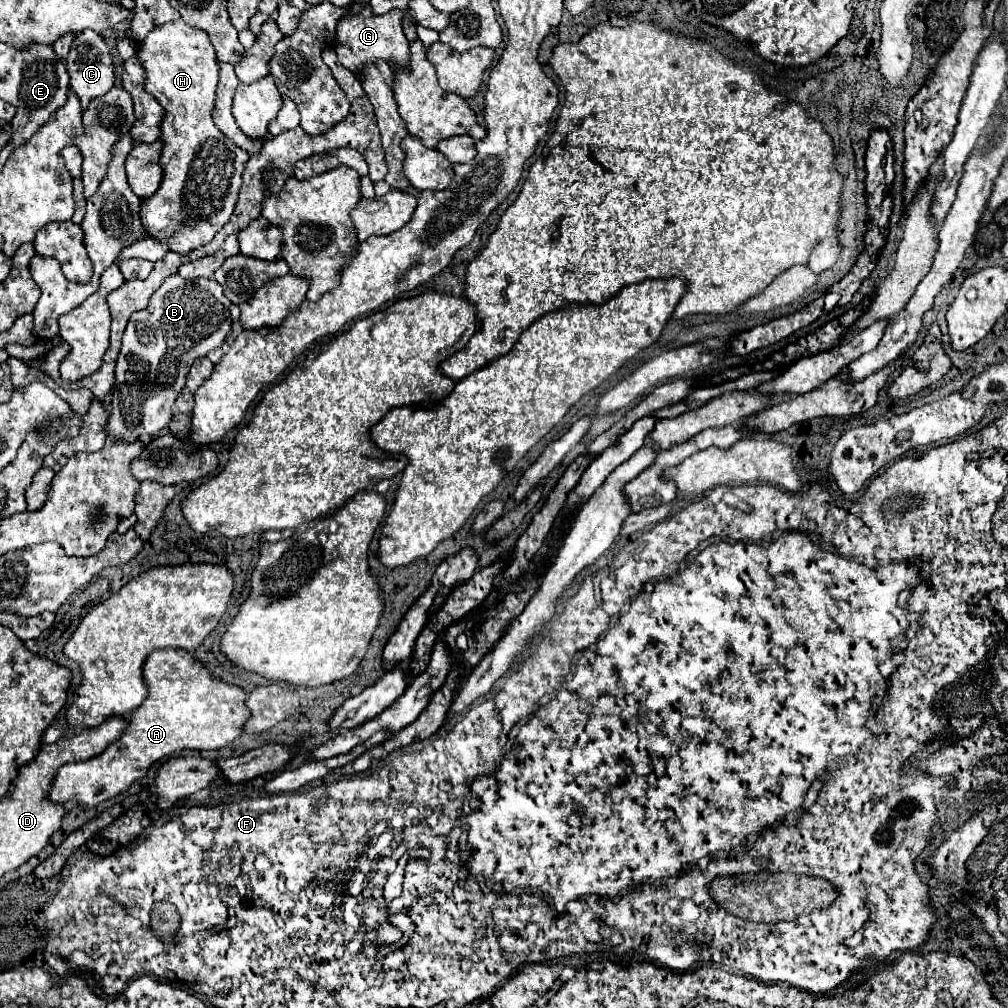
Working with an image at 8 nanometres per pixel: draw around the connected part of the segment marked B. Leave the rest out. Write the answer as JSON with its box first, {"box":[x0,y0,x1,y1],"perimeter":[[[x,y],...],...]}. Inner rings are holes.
{"box":[105,274,231,444],"perimeter":[[[175,274],[161,284],[145,310],[131,316],[115,370],[115,380],[121,388],[113,388],[105,426],[113,444],[149,440],[171,422],[173,404],[185,386],[191,364],[223,346],[231,332],[229,306],[231,302],[215,280],[185,280]],[[167,354],[171,354],[171,362],[165,360]]]}

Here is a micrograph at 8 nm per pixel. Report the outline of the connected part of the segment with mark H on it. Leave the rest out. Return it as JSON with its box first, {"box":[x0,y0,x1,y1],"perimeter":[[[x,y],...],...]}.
{"box":[137,20,249,256],"perimeter":[[[183,20],[167,22],[147,34],[137,56],[147,72],[145,90],[153,94],[167,112],[161,124],[163,150],[159,164],[163,168],[163,180],[159,190],[143,200],[139,218],[151,240],[167,244],[171,252],[185,256],[211,242],[219,228],[231,218],[249,154],[235,146],[213,124],[211,112],[219,68],[205,32],[187,26]]]}

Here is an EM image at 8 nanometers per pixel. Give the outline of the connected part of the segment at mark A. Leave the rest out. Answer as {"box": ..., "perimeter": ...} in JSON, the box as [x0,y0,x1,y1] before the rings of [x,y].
{"box":[49,648,249,806],"perimeter":[[[167,648],[167,650],[155,650],[147,656],[143,664],[143,680],[147,686],[147,698],[139,708],[131,712],[131,718],[127,722],[127,728],[123,730],[121,738],[113,742],[103,754],[87,760],[87,762],[75,762],[75,764],[63,764],[51,784],[49,800],[57,804],[65,804],[69,800],[77,800],[79,806],[97,806],[119,792],[127,790],[135,780],[141,780],[149,768],[161,760],[171,756],[173,752],[181,750],[217,750],[227,746],[231,740],[235,740],[241,734],[243,724],[249,718],[249,710],[245,708],[245,692],[233,684],[227,684],[223,680],[217,680],[209,674],[207,668],[199,664],[187,650],[179,648]]]}

